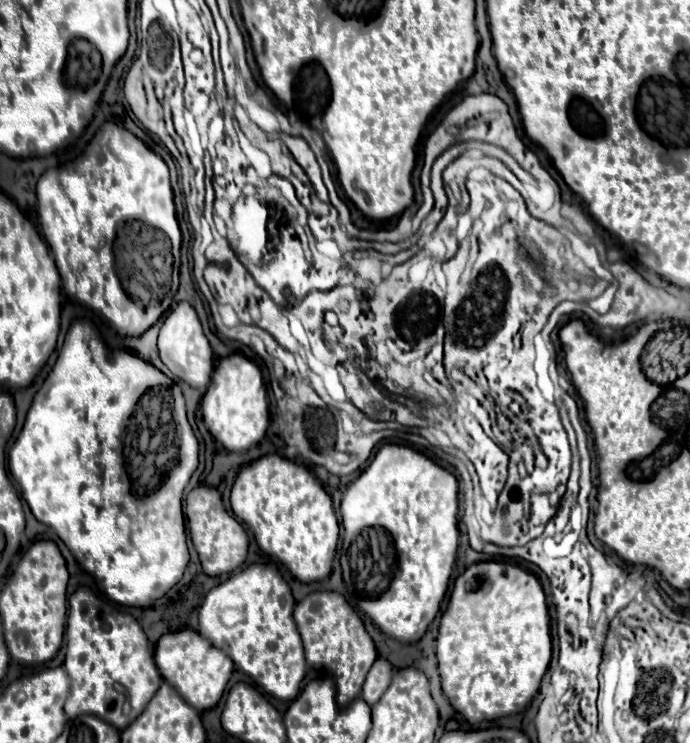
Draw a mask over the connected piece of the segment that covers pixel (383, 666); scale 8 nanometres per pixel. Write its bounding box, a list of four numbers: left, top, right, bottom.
[362,659,392,707]

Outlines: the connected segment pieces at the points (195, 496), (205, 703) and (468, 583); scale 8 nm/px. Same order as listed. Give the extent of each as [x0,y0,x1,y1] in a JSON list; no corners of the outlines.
[[186,487,248,577],[154,629,234,711],[436,561,552,723]]

